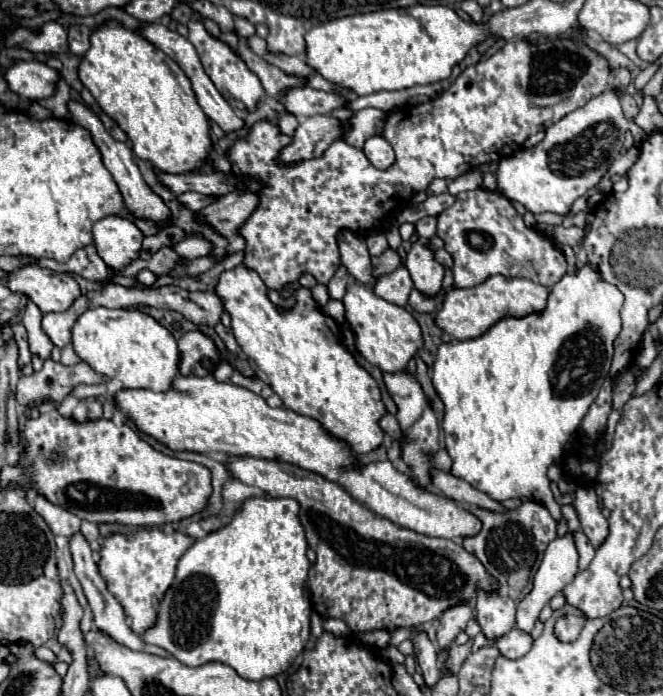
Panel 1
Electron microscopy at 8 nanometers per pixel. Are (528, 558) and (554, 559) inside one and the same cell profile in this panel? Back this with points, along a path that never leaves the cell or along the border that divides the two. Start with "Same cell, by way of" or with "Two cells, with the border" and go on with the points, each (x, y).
Two cells, with the border (516, 628), (517, 607), (529, 594), (529, 591), (531, 591), (533, 577), (543, 560), (549, 543), (558, 536)

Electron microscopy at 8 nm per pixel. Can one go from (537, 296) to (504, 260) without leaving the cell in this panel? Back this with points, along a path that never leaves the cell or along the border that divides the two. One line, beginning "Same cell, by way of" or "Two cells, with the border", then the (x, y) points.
Two cells, with the border (454, 288), (473, 288), (495, 275), (514, 278), (522, 277), (550, 288)

